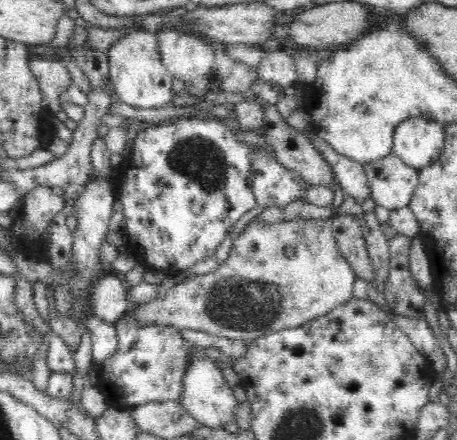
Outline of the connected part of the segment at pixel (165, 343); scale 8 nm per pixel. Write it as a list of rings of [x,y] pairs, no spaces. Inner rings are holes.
[[[124,315],[114,325],[118,337],[117,351],[103,360],[96,375],[96,386],[105,395],[109,406],[127,411],[146,402],[179,402],[190,352],[198,352],[202,348],[184,339],[175,326],[156,323],[138,325],[138,321],[130,315]]]

